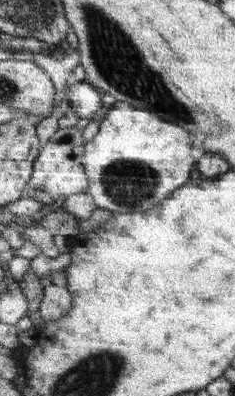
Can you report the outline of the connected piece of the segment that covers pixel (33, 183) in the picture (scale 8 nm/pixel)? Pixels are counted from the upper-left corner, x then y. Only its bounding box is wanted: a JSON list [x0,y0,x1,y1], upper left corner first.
[24,159,90,210]

